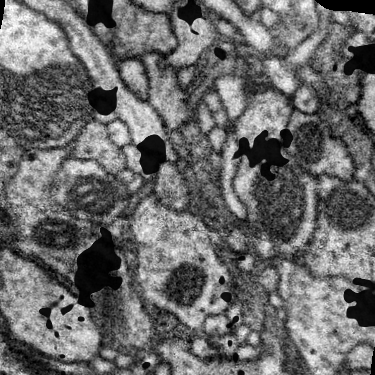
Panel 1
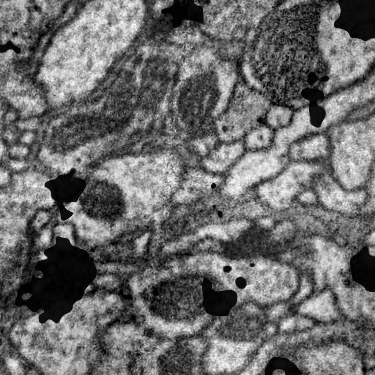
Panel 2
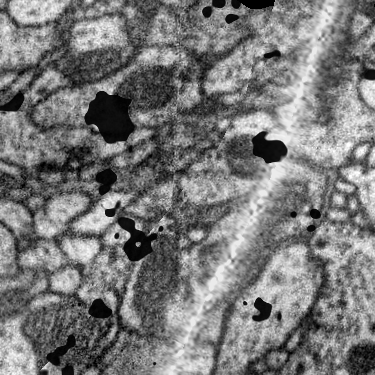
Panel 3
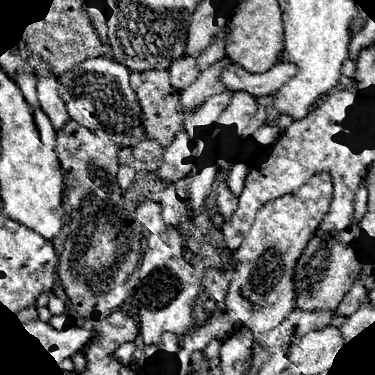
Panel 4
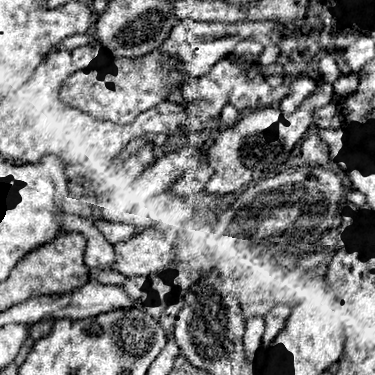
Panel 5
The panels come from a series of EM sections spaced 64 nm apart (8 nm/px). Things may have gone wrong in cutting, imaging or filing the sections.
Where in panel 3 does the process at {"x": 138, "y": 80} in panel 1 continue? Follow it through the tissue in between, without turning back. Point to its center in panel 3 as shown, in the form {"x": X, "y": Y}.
{"x": 46, "y": 253}

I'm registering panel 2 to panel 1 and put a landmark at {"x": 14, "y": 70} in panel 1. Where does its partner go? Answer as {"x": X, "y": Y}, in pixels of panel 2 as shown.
{"x": 321, "y": 30}

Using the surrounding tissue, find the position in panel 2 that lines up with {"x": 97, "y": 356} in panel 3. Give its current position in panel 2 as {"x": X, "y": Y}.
{"x": 269, "y": 16}

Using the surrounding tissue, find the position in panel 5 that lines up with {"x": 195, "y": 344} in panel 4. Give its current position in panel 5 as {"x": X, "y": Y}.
{"x": 270, "y": 87}

